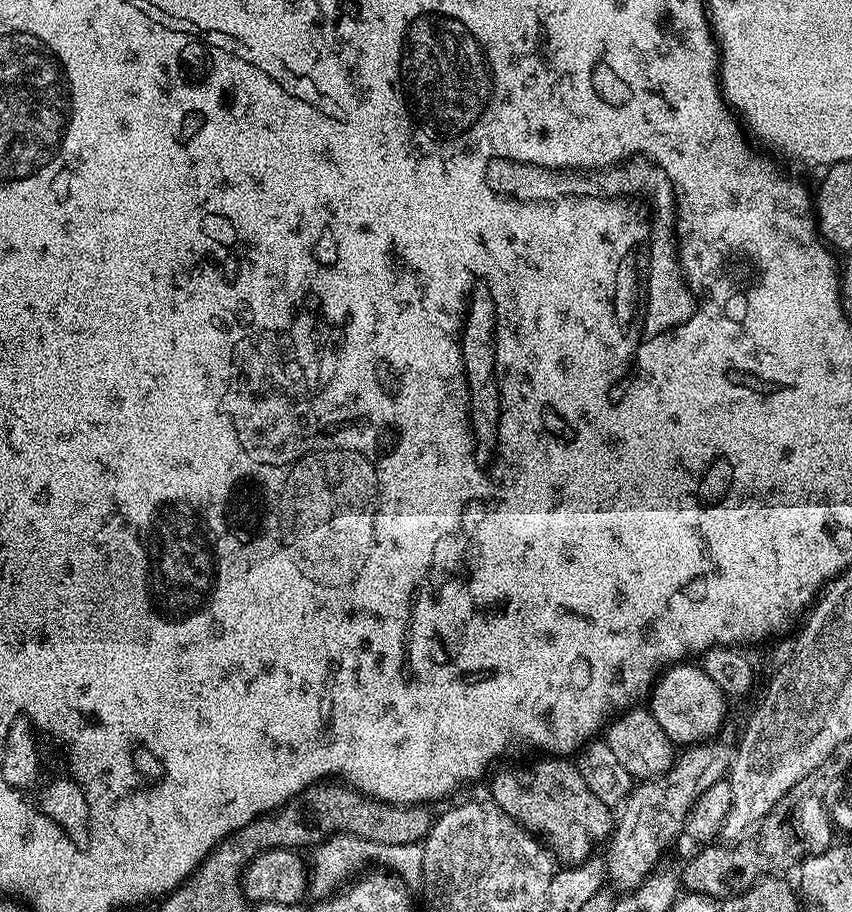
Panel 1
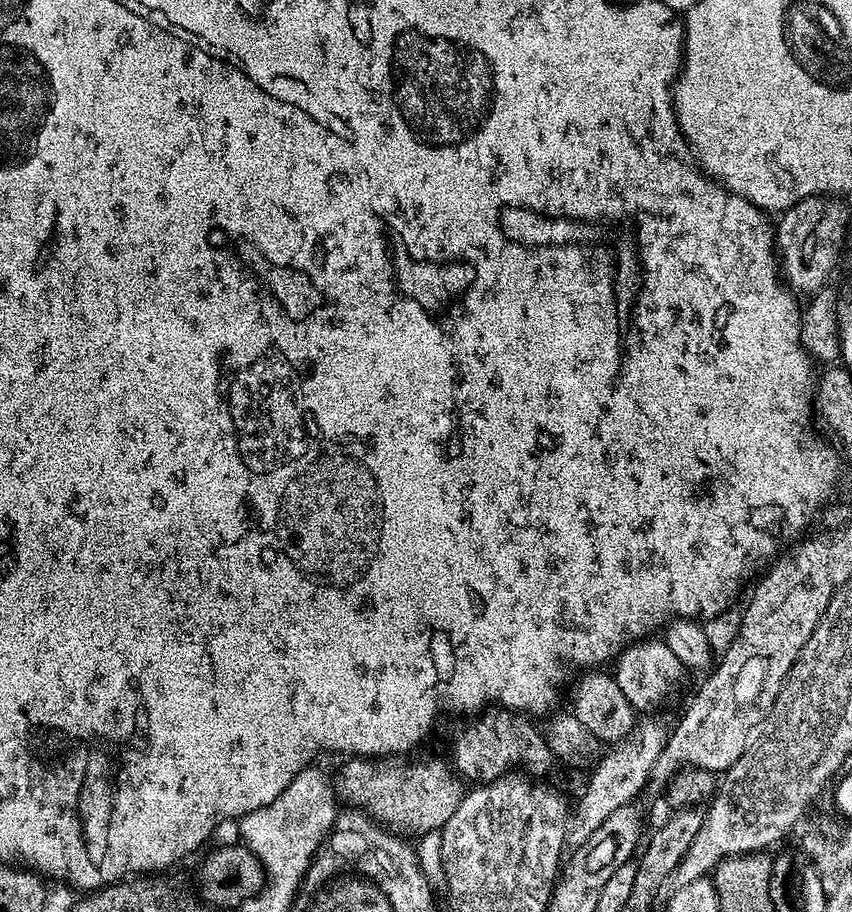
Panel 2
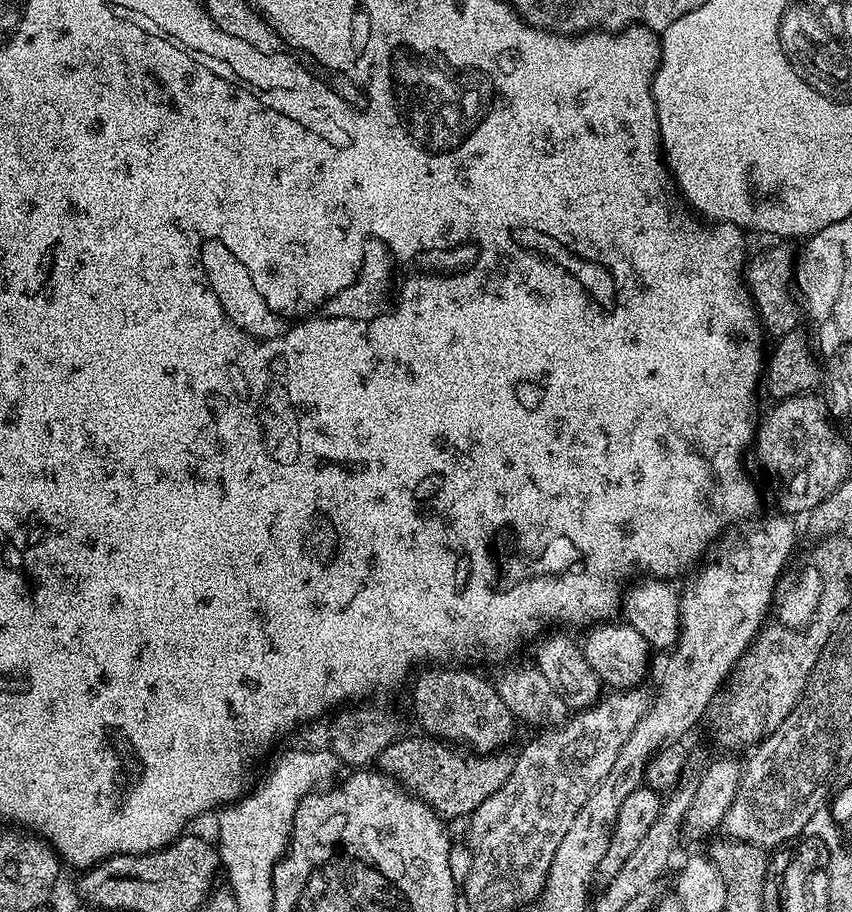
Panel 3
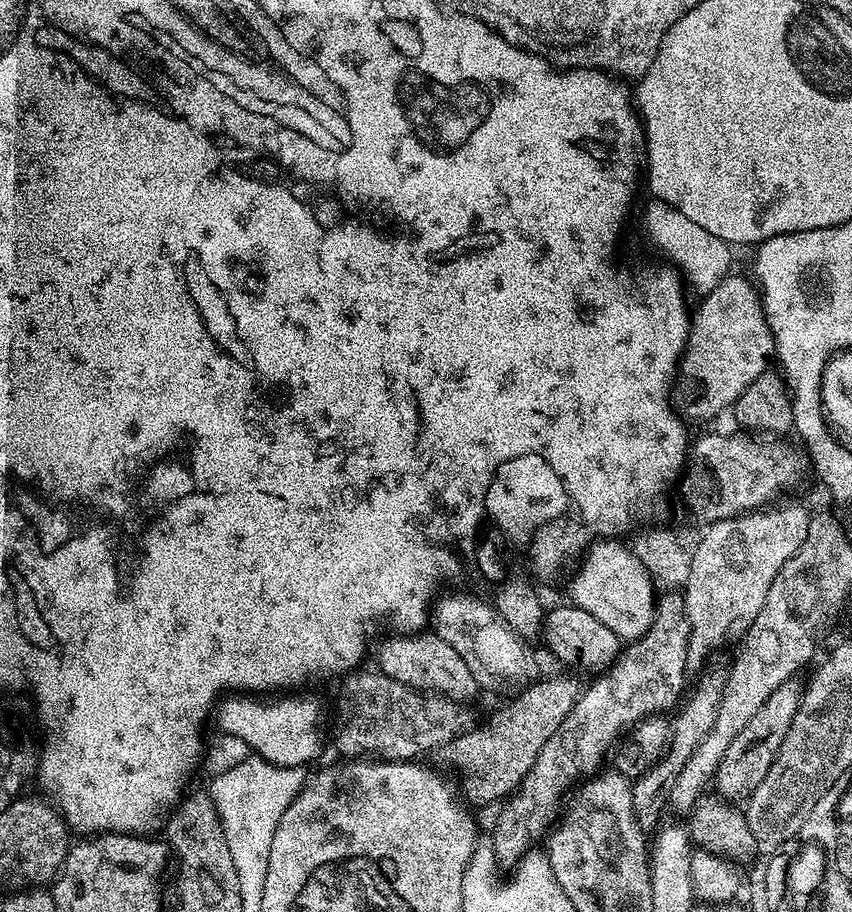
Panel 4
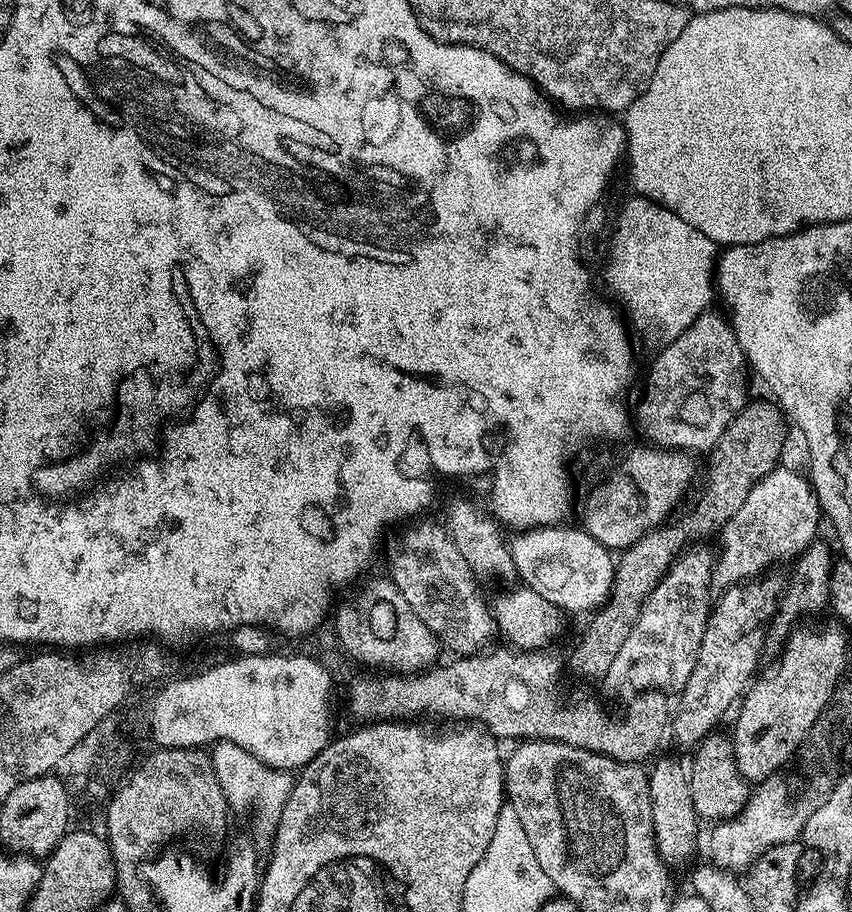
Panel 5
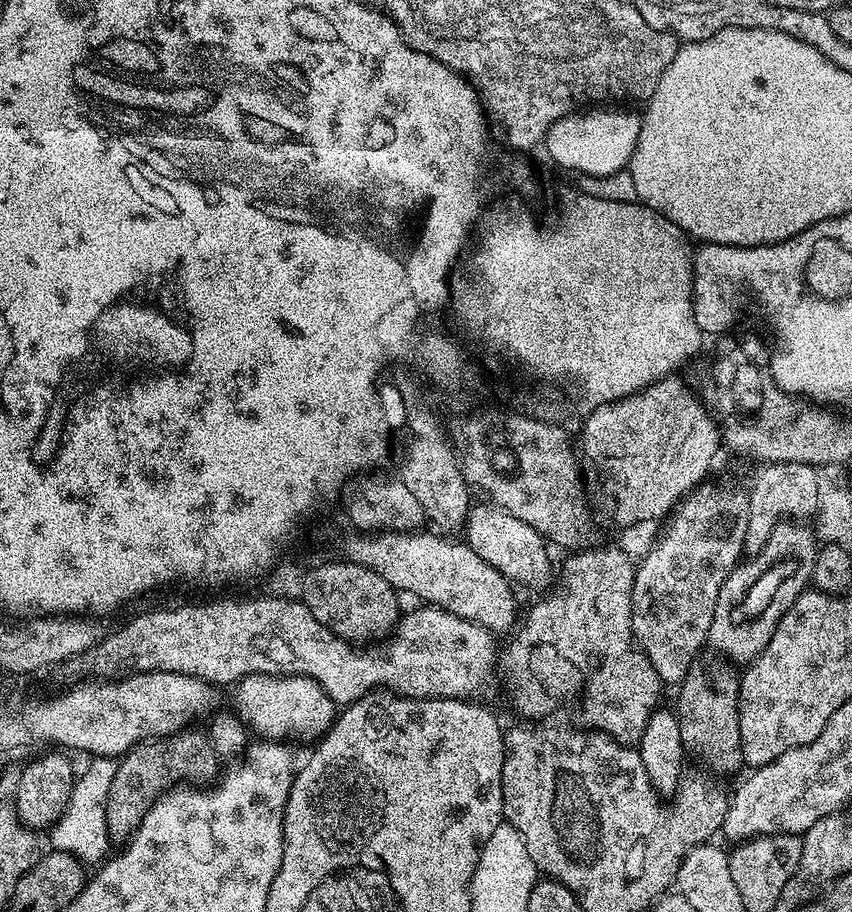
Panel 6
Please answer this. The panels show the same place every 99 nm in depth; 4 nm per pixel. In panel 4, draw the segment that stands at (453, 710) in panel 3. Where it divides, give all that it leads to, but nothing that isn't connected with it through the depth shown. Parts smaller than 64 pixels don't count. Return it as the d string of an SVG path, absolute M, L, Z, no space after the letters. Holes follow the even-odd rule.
M416 630L402 635L406 636L392 636L381 642L379 671L413 688L431 690L453 698L472 696L478 691L474 674L470 674L470 666L466 666L466 662L462 662L462 657L454 651L454 646L442 642L435 631Z

